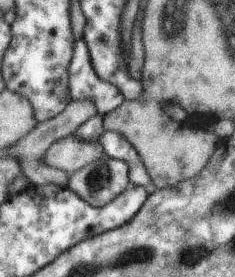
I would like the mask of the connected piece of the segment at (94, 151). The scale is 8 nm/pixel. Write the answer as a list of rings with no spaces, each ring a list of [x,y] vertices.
[[[72,135],[53,143],[44,155],[44,163],[71,174],[102,157],[105,157],[103,147],[98,143],[80,141]]]

